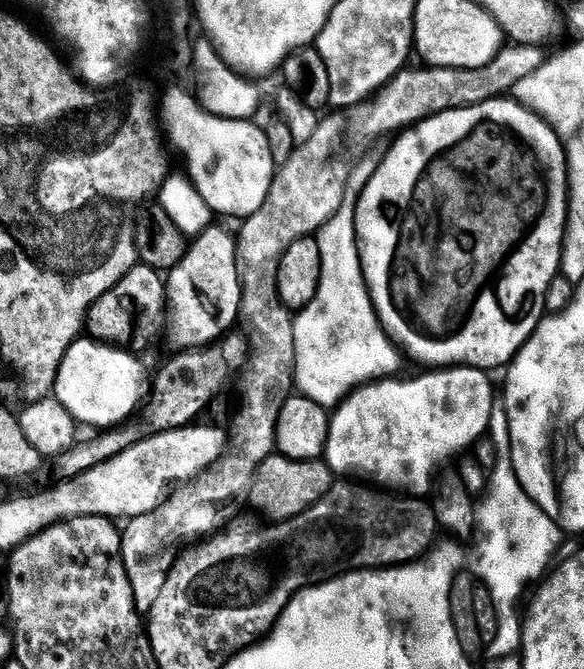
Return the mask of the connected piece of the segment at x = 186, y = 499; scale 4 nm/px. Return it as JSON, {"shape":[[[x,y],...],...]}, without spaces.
{"shape":[[[196,492],[182,497],[181,500],[172,501],[168,506],[168,512],[165,508],[159,506],[153,512],[129,519],[122,528],[122,558],[126,574],[130,578],[130,586],[134,590],[136,610],[141,614],[147,614],[154,606],[159,591],[166,584],[166,578],[176,565],[185,545],[217,531],[216,515],[220,512],[219,506]]]}

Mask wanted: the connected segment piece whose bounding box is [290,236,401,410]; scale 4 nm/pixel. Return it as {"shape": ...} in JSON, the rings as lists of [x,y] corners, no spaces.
{"shape":[[[328,236],[328,240],[324,240],[324,255],[320,257],[324,265],[320,271],[320,289],[315,303],[326,303],[332,292],[336,292],[336,308],[340,312],[320,313],[317,305],[311,303],[299,309],[295,313],[296,320],[293,319],[290,324],[296,351],[295,387],[299,395],[321,404],[326,410],[335,409],[345,396],[369,382],[395,377],[400,368],[401,353],[376,314],[368,286],[364,283],[360,256],[336,256],[333,259],[336,244],[352,244],[355,241],[356,236],[344,236],[344,240],[340,240],[340,236],[332,240],[332,236]]]}

